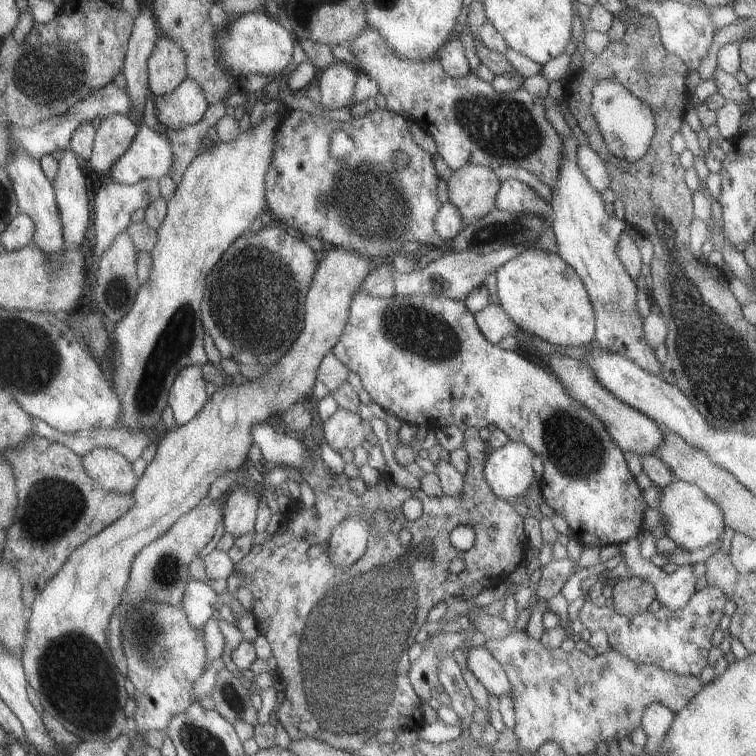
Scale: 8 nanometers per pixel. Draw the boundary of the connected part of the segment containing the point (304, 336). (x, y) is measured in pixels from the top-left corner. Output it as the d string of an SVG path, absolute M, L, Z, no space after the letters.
M326 246L318 256L314 278L306 292L306 317L303 318L302 332L295 338L287 354L279 362L271 363L267 372L259 378L245 379L245 382L240 384L223 384L197 417L186 425L171 430L157 445L154 459L134 488L133 508L101 534L79 546L35 599L33 610L29 613L27 640L21 654L28 682L39 696L43 710L57 718L69 732L74 732L82 741L115 740L125 732L127 717L123 708L129 697L125 691L125 676L115 664L110 646L107 646L107 629L125 596L135 558L147 545L169 532L179 518L197 508L201 500L209 494L211 484L221 474L237 471L249 462L247 454L251 450L251 430L255 424L263 424L272 415L287 412L293 404L306 402L306 398L312 394L317 366L339 340L353 294L358 292L363 278L377 264L387 260L379 257L367 258L355 250L345 250L339 246Z

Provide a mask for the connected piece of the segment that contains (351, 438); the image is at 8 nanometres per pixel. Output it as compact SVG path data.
M338 408L322 422L325 443L336 453L343 449L352 451L366 440L371 425L359 417L358 413Z

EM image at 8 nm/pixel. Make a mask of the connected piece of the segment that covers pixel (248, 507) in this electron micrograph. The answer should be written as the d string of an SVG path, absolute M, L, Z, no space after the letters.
M234 487L226 499L223 524L225 532L240 537L249 534L255 524L258 502L249 489Z

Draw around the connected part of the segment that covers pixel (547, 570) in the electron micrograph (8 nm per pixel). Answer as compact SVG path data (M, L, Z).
M551 559L544 566L540 566L541 575L539 581L533 588L533 595L538 600L547 601L552 596L555 596L565 581L576 571L575 560Z

